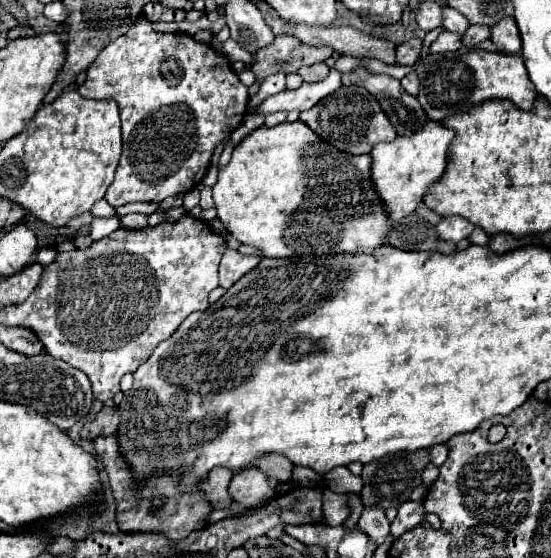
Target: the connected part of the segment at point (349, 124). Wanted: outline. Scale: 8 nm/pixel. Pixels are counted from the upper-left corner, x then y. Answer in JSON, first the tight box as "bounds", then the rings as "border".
{"bounds":[300,86,396,154],"border":[[[362,86],[338,88],[334,94],[322,98],[322,102],[318,102],[312,110],[302,112],[300,120],[322,140],[348,154],[368,154],[378,142],[392,142],[396,138],[396,130],[386,118],[386,112],[382,106],[378,106],[378,100]]]}

